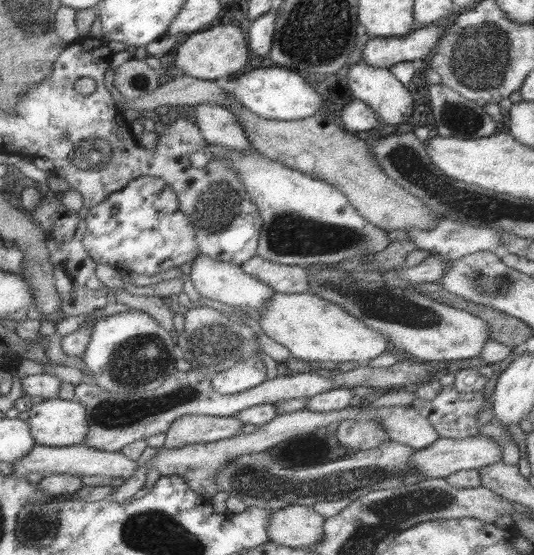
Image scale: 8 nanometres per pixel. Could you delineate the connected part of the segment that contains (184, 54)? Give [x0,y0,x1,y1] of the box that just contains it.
[174,25,248,80]

